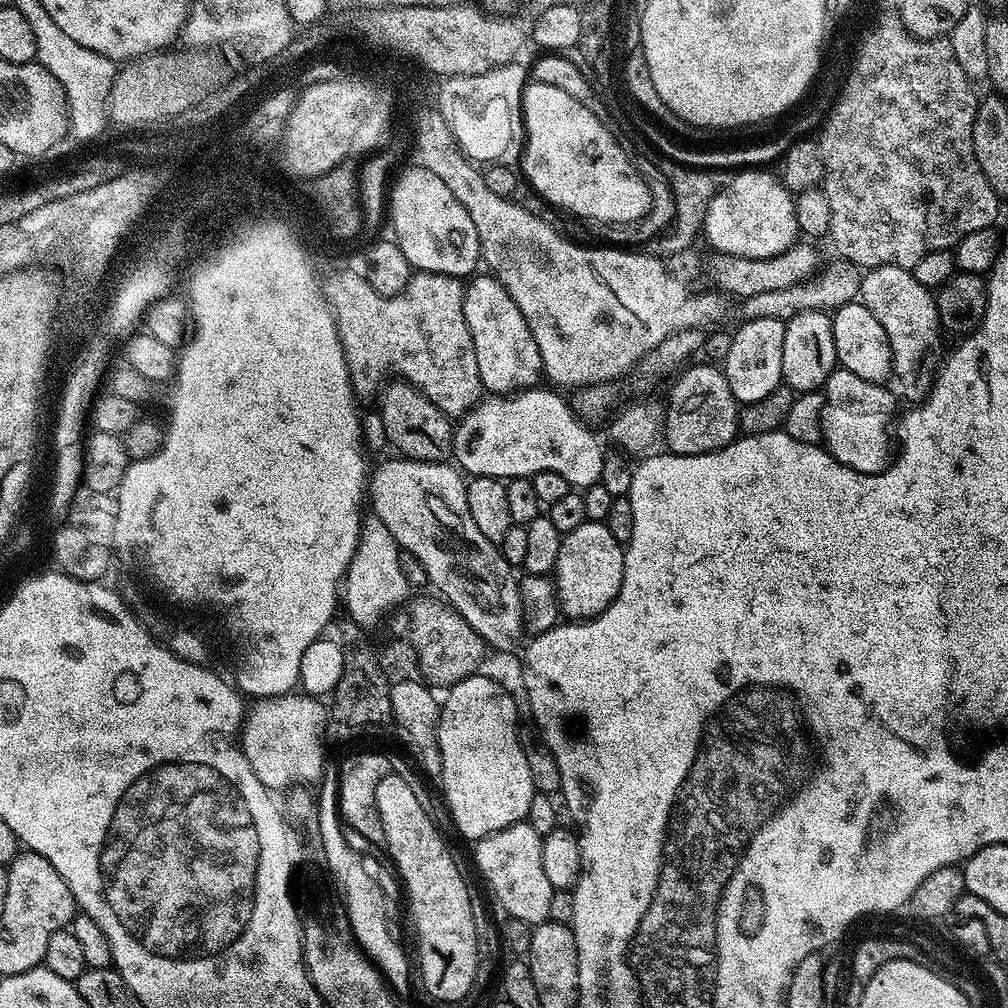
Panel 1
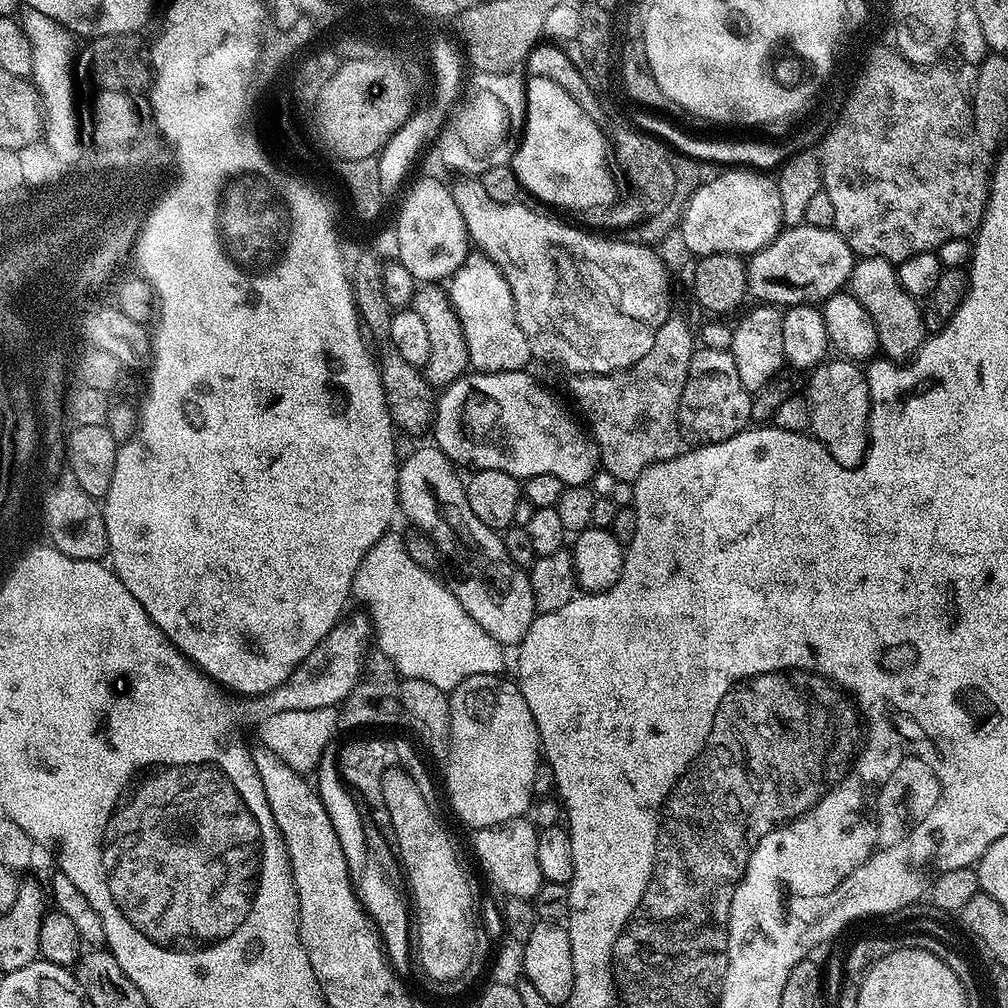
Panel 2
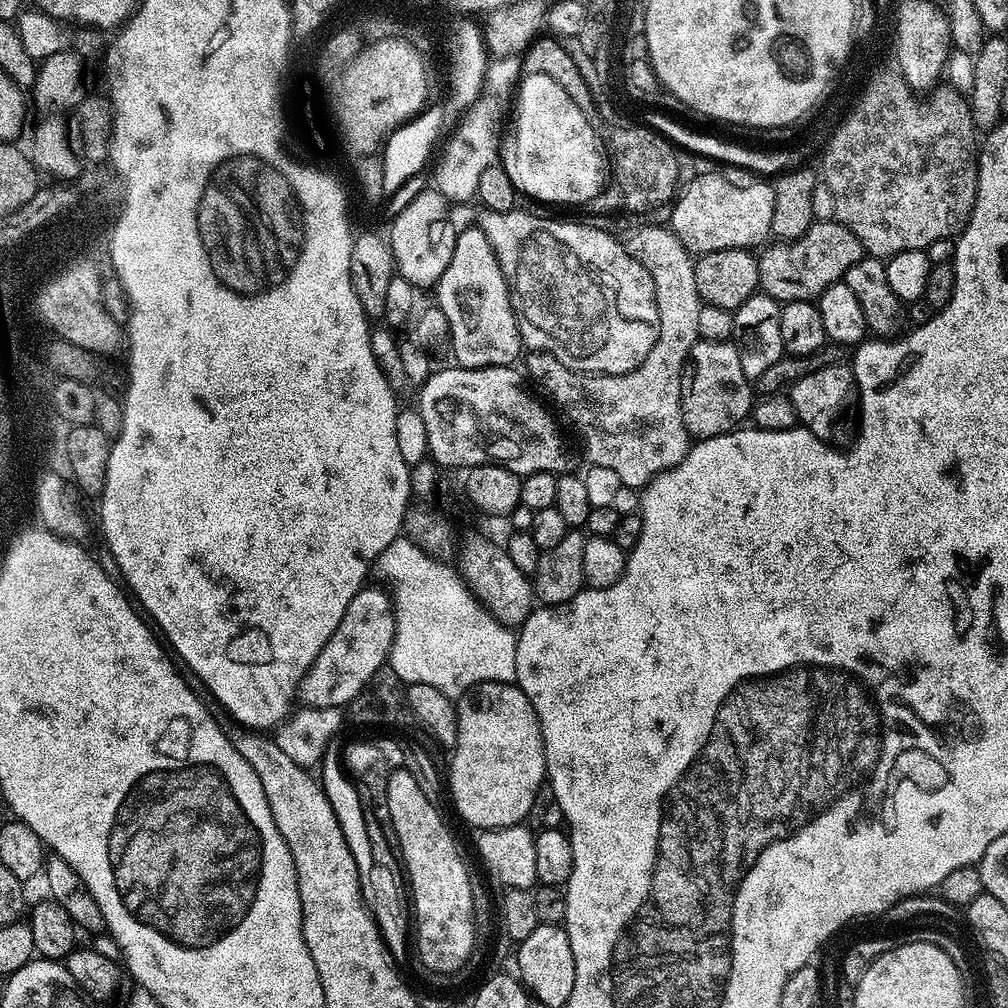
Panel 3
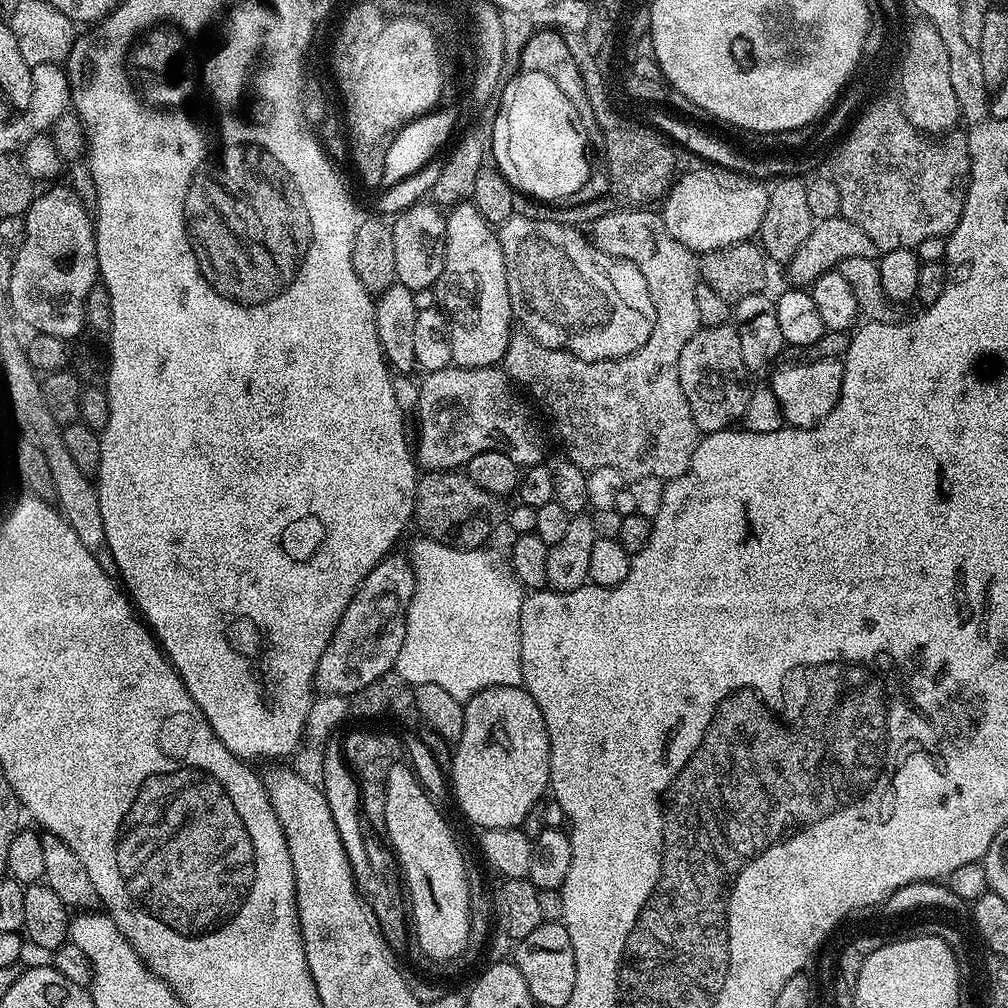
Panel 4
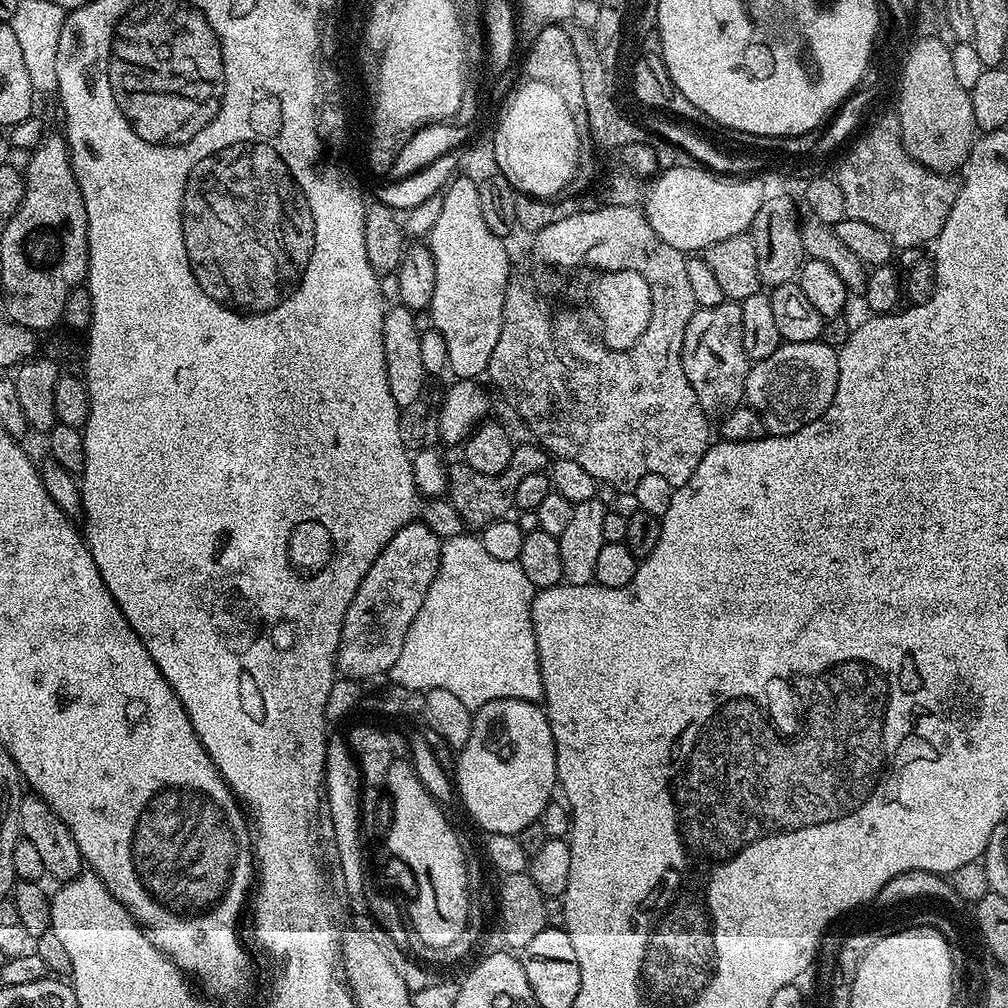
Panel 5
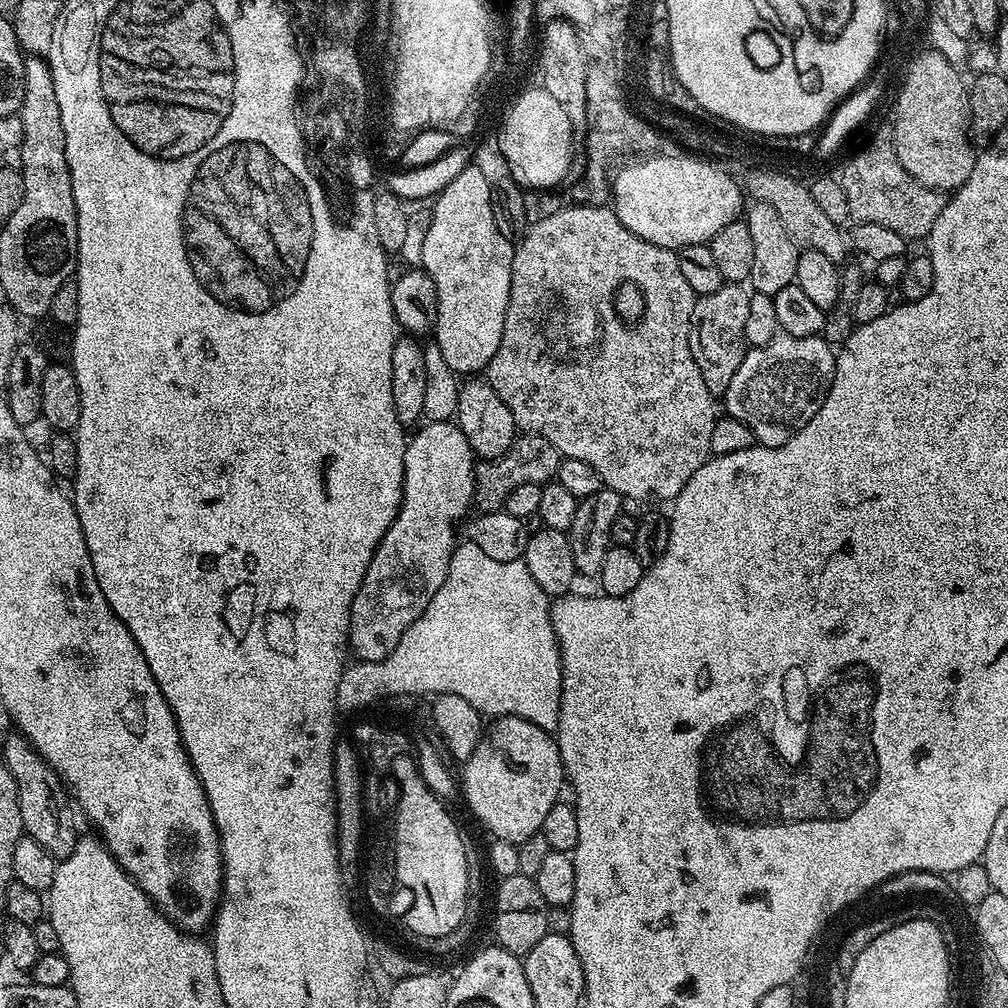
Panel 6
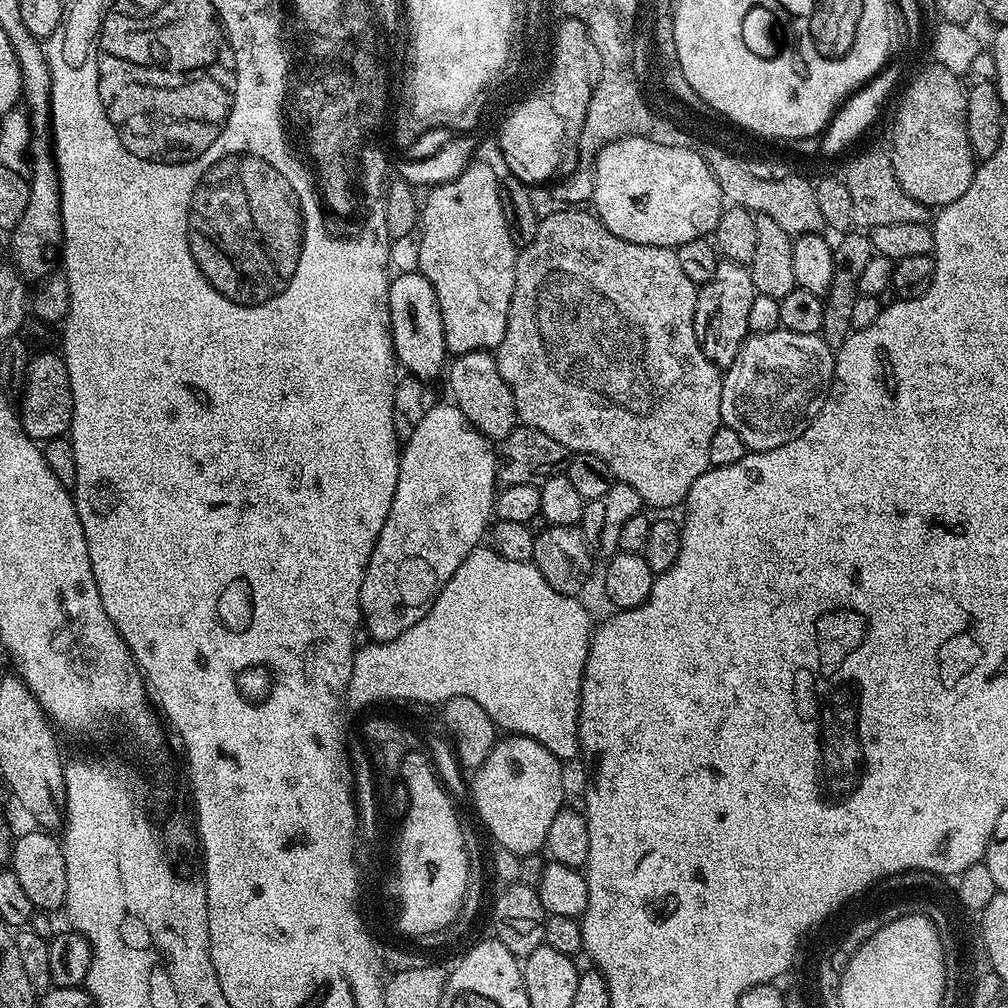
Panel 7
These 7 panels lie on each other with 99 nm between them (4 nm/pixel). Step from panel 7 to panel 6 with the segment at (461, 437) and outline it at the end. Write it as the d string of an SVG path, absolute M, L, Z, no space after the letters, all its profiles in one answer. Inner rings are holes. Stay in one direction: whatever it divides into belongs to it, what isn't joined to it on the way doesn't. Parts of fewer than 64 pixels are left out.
M449 421L428 422L413 432L416 433L413 436L411 433L404 449L404 493L400 512L394 518L390 530L386 530L378 550L374 550L374 558L370 558L366 578L362 578L362 586L350 610L348 648L360 662L389 656L394 646L402 642L402 634L406 634L409 626L424 613L426 606L430 606L430 598L438 594L438 586L442 586L448 577L452 552L458 543L458 525L469 515L468 507L473 507L476 498L478 457L472 451L470 442L466 442L466 434L462 434L459 424Z

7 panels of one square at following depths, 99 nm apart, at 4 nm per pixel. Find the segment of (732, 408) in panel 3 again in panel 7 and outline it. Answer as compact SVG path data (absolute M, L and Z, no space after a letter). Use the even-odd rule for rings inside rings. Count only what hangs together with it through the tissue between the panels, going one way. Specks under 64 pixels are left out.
M727 259L718 266L718 270L714 270L714 278L710 278L710 282L699 285L694 306L694 330L706 358L710 358L717 368L727 370L748 339L750 306L756 295L751 271L745 265Z

